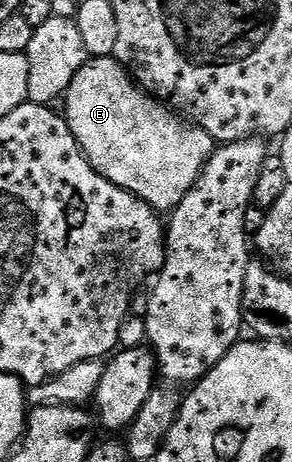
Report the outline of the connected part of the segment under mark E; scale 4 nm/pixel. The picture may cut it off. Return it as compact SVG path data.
M115 56L87 60L74 75L62 97L62 103L62 116L76 136L76 142L88 162L110 183L130 191L157 211L176 209L178 203L182 203L182 199L194 187L205 163L212 158L214 142L210 134L177 115L152 94L144 92Z

